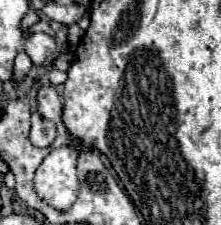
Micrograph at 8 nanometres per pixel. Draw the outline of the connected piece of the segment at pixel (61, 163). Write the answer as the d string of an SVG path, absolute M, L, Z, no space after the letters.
M70 148L52 150L34 176L38 196L54 208L70 208L78 196L76 154Z

